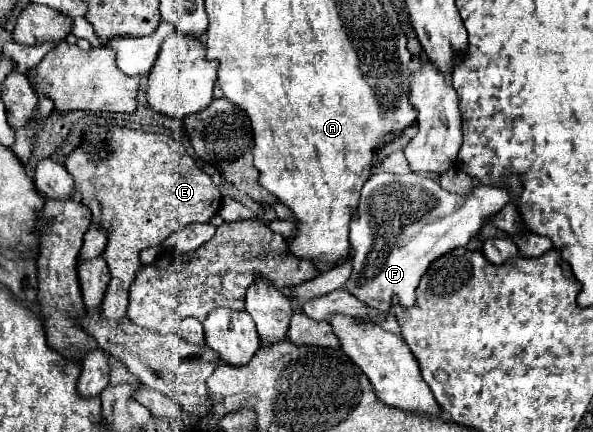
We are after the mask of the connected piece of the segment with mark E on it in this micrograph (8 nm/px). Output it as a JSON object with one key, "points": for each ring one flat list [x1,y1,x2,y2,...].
{"points":[[93,123,83,131,81,145,67,155,65,169,73,177,77,177,75,191,93,213,91,225,107,231,109,241,103,251,103,259,107,261,111,281,107,285,103,305,101,305,105,319,119,319,127,311,129,287,143,267,139,261,139,253,143,249,161,245,171,233,183,229,193,221,195,223,209,221,221,209,221,193,219,193,219,187,213,183,211,175,205,173,195,163,195,159,185,151,185,147,169,135]]}

